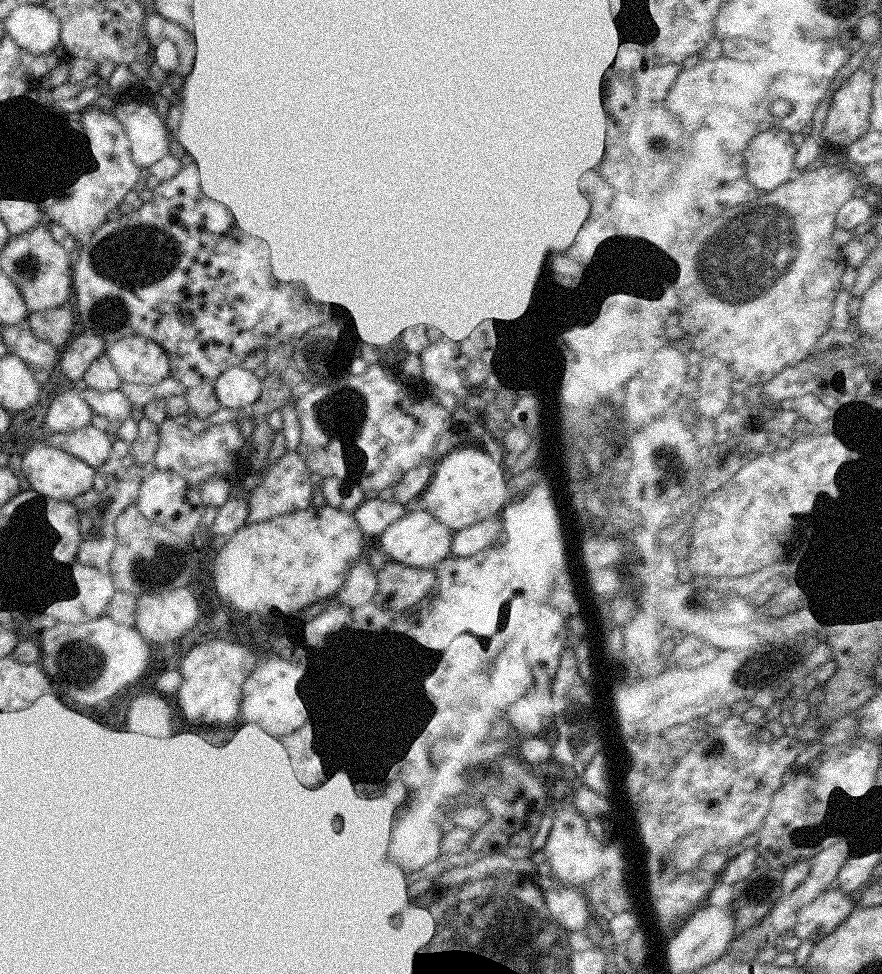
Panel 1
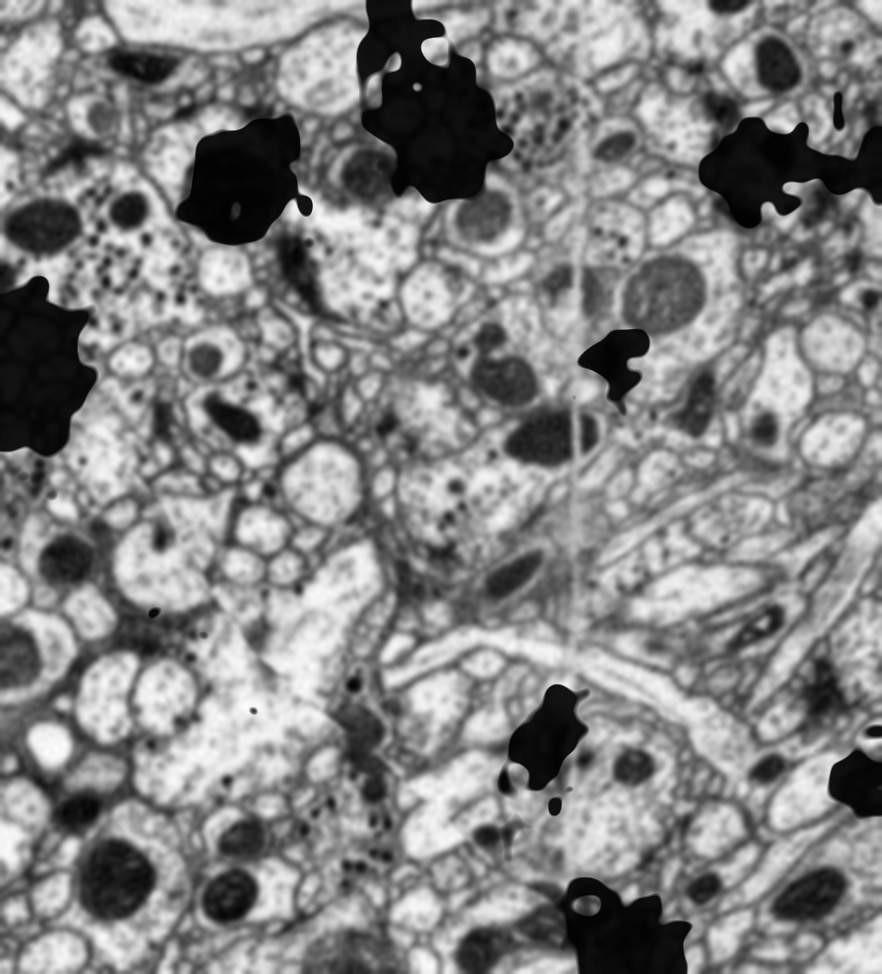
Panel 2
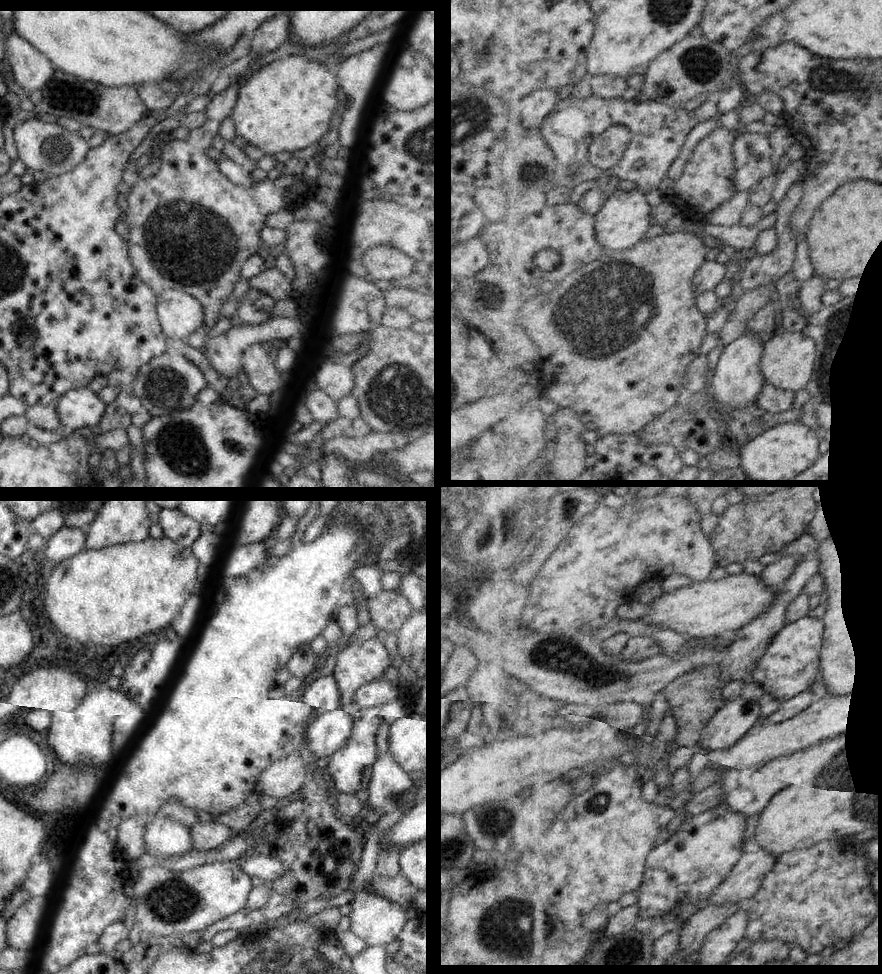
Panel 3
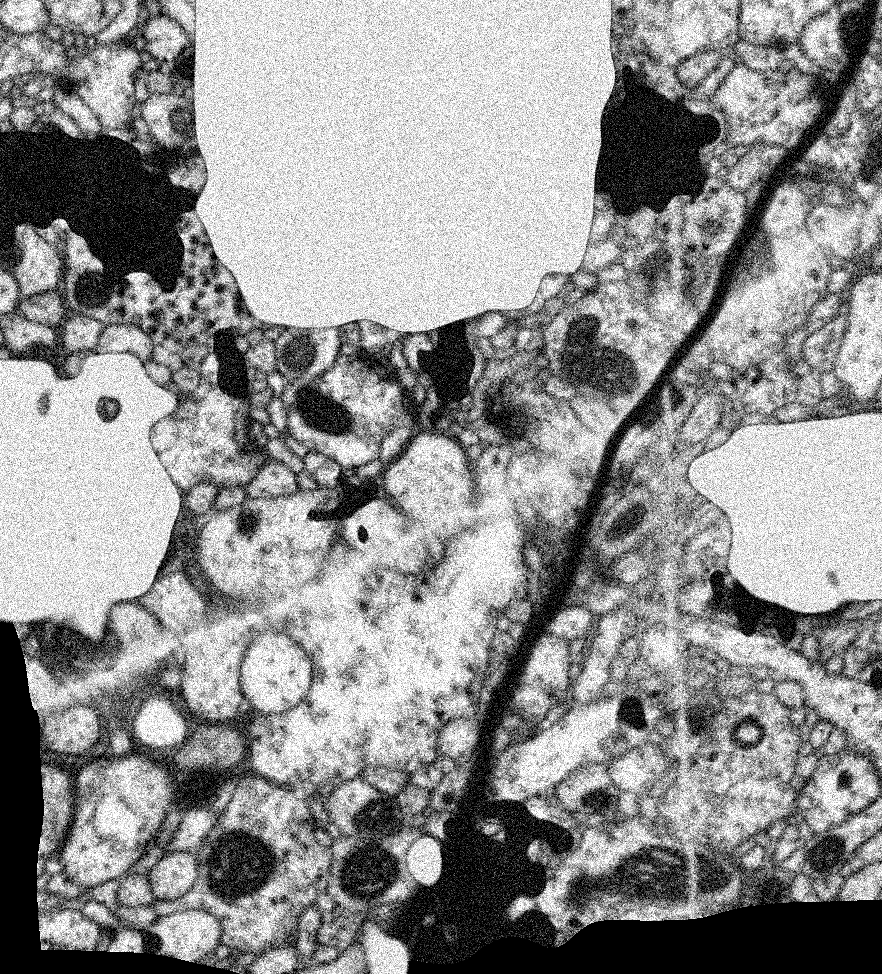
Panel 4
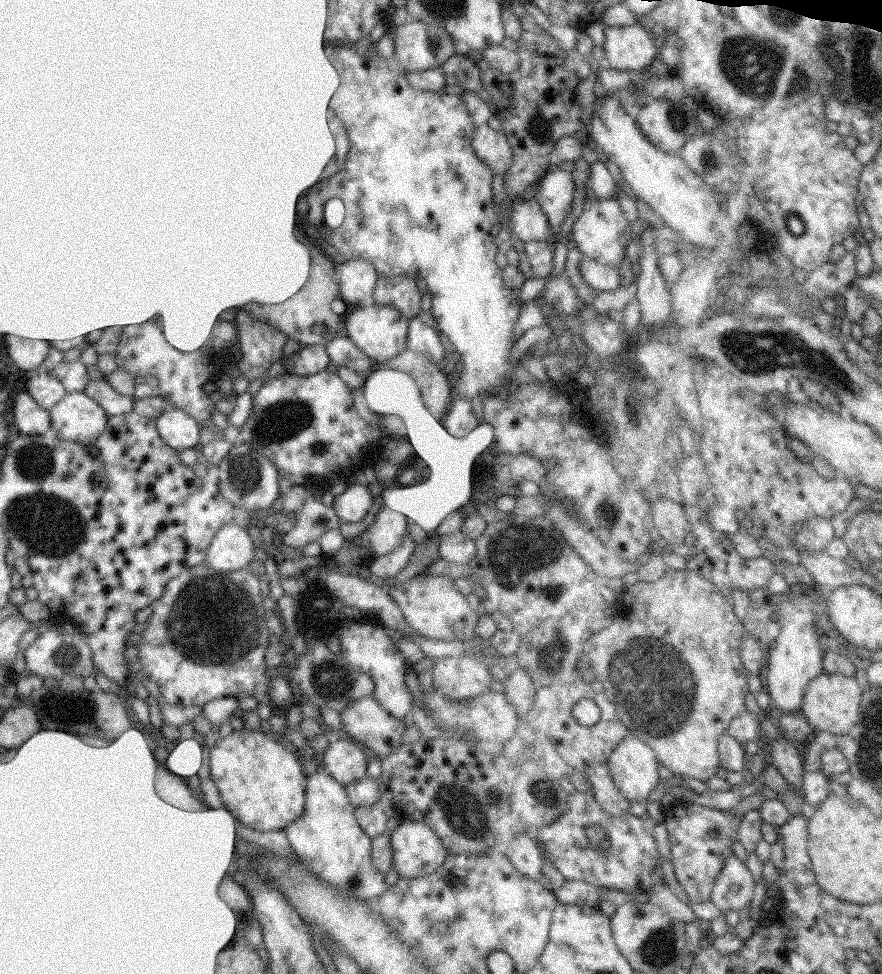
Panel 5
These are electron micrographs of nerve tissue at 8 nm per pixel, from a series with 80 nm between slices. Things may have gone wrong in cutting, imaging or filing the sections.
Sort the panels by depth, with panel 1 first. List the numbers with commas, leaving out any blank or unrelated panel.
1, 3, 5, 4, 2

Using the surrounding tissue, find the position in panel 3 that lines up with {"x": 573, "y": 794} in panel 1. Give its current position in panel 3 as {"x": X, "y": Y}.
{"x": 378, "y": 848}

